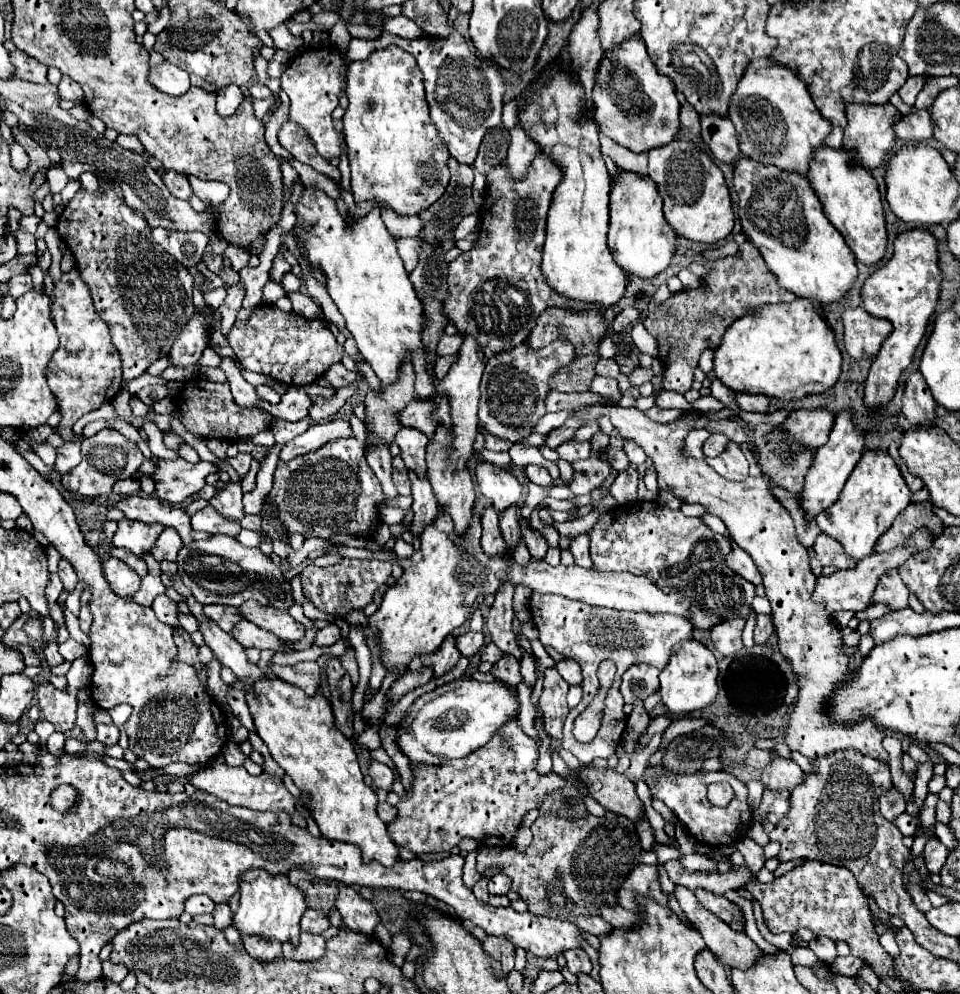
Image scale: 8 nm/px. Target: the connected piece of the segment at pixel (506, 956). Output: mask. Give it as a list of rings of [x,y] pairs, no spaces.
[[[488,935],[484,939],[484,949],[502,963],[502,971],[504,975],[508,975],[512,969],[514,969],[514,943],[508,941],[506,937],[494,937],[494,935]]]

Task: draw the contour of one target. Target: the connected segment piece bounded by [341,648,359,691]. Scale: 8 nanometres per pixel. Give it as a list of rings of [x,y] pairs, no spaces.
[[[349,648],[344,655],[341,656],[341,663],[344,669],[348,672],[350,675],[351,681],[352,681],[352,689],[356,691],[356,687],[359,682],[359,672],[358,672],[358,665],[356,664],[356,656],[355,656],[355,650],[352,648]]]

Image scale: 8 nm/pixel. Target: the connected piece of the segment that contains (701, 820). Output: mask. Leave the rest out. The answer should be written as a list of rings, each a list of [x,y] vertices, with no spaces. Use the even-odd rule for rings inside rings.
[[[662,763],[650,767],[644,773],[644,781],[650,787],[650,793],[654,799],[664,801],[674,813],[676,817],[686,825],[686,829],[694,835],[694,839],[698,843],[704,845],[730,845],[736,839],[746,835],[746,829],[752,823],[752,811],[748,807],[748,787],[736,779],[734,775],[726,773],[726,771],[696,771],[690,775],[662,775],[664,767]],[[716,781],[728,781],[734,791],[736,791],[736,801],[732,801],[726,807],[716,807],[708,801],[706,797],[706,785],[716,783]]]

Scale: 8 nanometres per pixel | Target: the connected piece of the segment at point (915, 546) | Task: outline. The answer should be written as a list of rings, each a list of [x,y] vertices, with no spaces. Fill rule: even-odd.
[[[920,527],[920,529],[916,529],[916,533],[912,533],[912,537],[906,541],[904,547],[896,547],[894,551],[888,551],[888,553],[868,555],[868,557],[860,559],[852,569],[842,569],[842,571],[836,571],[828,577],[818,577],[814,599],[826,601],[826,607],[830,609],[830,613],[834,613],[834,611],[862,611],[862,609],[866,609],[866,605],[878,585],[880,575],[888,569],[898,569],[908,557],[930,549],[932,541],[934,541],[934,533],[928,527]]]

